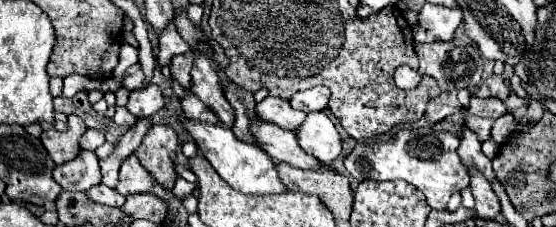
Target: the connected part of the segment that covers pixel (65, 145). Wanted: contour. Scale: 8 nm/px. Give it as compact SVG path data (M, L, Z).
M68 115L68 129L66 131L56 131L56 129L44 131L40 141L46 147L46 151L50 153L52 161L62 165L78 155L78 151L80 151L78 139L82 137L84 131L86 131L84 121L78 115Z

